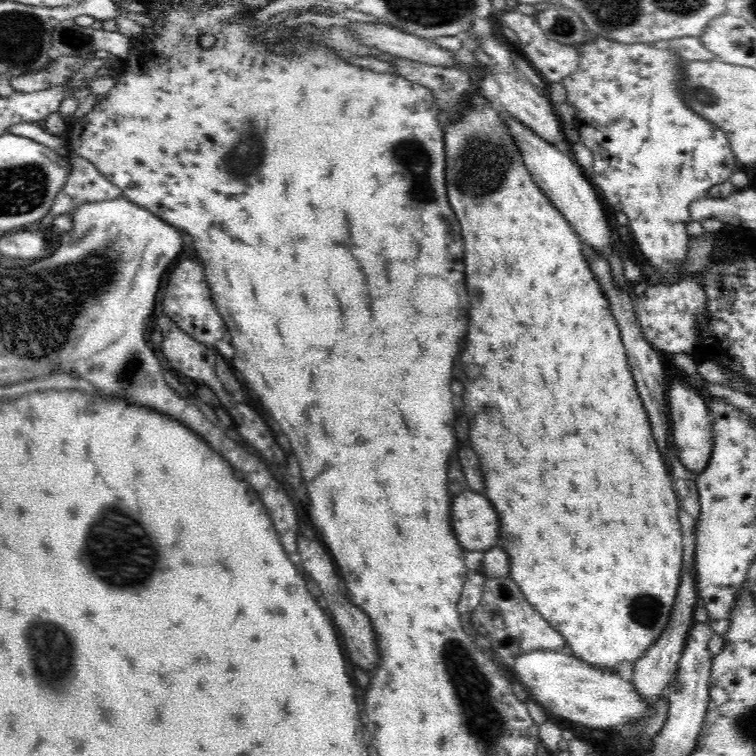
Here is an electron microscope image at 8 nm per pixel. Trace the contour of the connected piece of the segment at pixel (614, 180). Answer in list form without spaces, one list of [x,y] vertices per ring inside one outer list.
[[[594,37],[593,40],[586,41],[584,43],[581,43],[579,45],[576,44],[576,47],[579,51],[579,54],[581,55],[581,61],[578,65],[578,70],[576,72],[572,72],[570,76],[566,76],[563,80],[563,85],[565,89],[567,90],[567,102],[574,106],[575,108],[575,123],[576,123],[576,129],[579,131],[579,140],[582,141],[591,151],[593,154],[594,162],[592,163],[592,168],[594,171],[592,180],[593,180],[593,186],[598,189],[599,195],[612,206],[616,211],[622,211],[624,214],[627,215],[628,218],[628,225],[629,228],[632,231],[632,234],[634,235],[634,238],[636,239],[636,242],[638,243],[638,246],[640,247],[640,250],[642,251],[642,254],[648,258],[650,261],[650,266],[654,267],[654,271],[656,271],[656,277],[660,279],[660,283],[664,283],[666,285],[668,284],[680,284],[682,282],[682,275],[684,274],[684,264],[686,264],[686,256],[688,256],[688,248],[690,248],[690,234],[687,233],[686,225],[688,222],[691,221],[691,216],[689,215],[689,206],[690,203],[693,203],[694,200],[697,198],[700,198],[707,194],[707,192],[717,184],[720,184],[721,182],[724,182],[725,180],[728,180],[734,172],[734,168],[736,168],[736,162],[737,158],[732,152],[728,137],[726,136],[726,133],[720,129],[717,125],[714,123],[711,123],[709,120],[706,120],[704,117],[701,117],[698,115],[698,113],[695,113],[688,107],[688,105],[684,104],[684,99],[682,99],[682,95],[680,95],[680,86],[682,86],[682,82],[684,82],[684,69],[682,69],[682,62],[684,61],[678,54],[670,51],[668,48],[658,48],[654,47],[654,45],[650,45],[650,43],[634,43],[634,44],[628,44],[615,41],[614,39],[611,39],[611,43],[609,47],[607,47],[605,50],[600,50],[598,46],[596,45],[595,40],[597,37]]]

